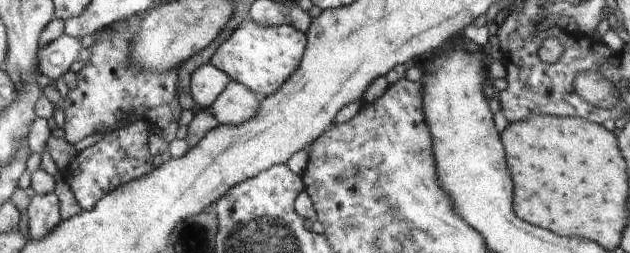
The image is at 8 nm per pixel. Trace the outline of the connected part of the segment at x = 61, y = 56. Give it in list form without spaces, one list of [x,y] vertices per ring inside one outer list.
[[[65,33],[60,35],[50,44],[38,49],[37,73],[49,77],[55,83],[59,77],[70,71],[70,65],[78,61],[81,49],[79,38]]]

